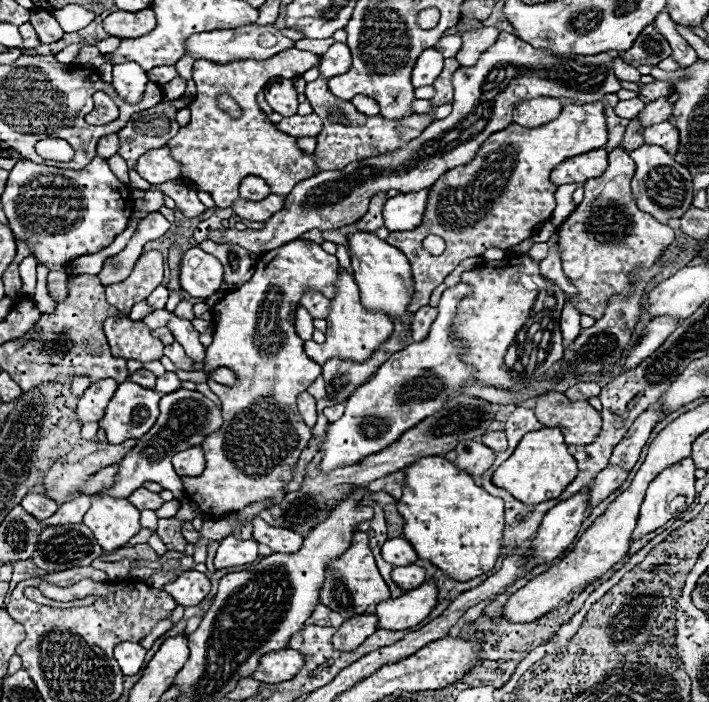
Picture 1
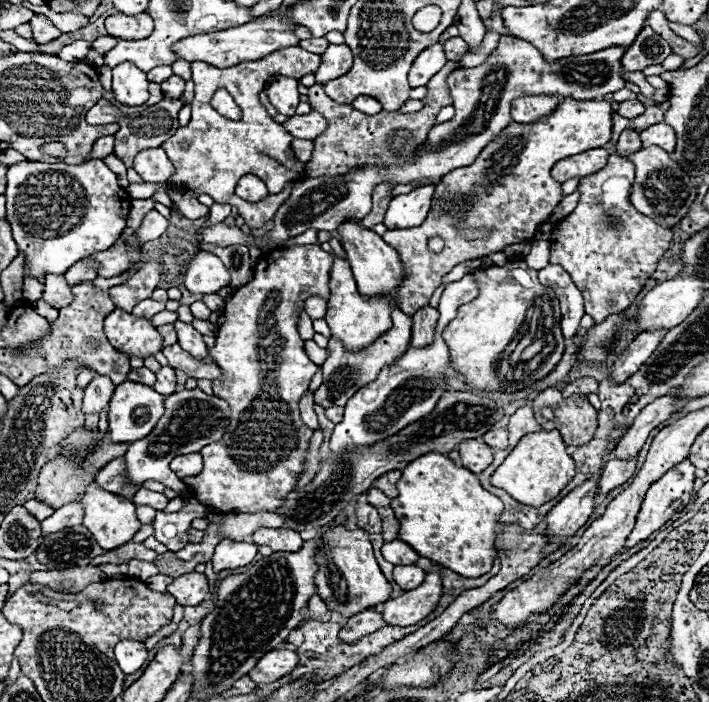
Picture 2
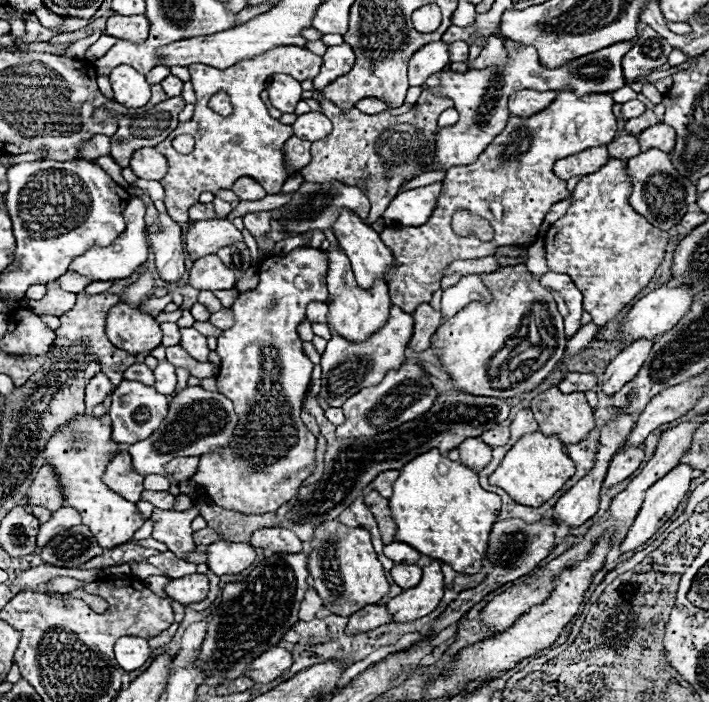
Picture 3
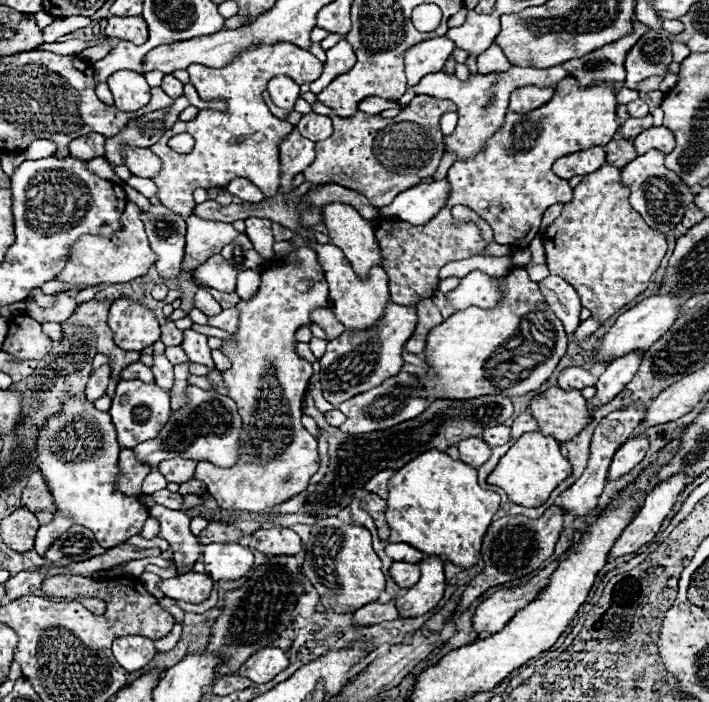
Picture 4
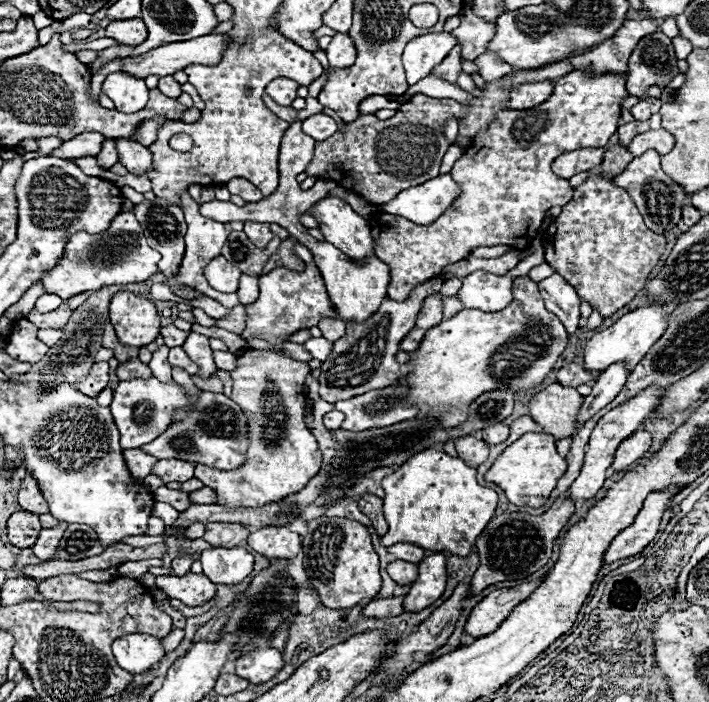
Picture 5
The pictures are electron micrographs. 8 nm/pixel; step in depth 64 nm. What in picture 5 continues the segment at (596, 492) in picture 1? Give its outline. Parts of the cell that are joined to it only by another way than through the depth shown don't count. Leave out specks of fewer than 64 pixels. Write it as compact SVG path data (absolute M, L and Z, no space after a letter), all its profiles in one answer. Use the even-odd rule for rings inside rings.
M636 430L630 438L626 438L618 446L612 468L618 472L618 470L624 470L624 468L632 466L634 462L638 462L642 458L642 454L648 450L650 440L652 440L652 436L646 430Z

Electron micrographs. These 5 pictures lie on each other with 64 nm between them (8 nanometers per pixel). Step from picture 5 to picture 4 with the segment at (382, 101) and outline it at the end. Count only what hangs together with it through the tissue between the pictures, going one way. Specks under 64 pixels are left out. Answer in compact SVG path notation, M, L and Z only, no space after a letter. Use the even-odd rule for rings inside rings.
M369 96L358 104L358 110L366 112L366 114L380 114L382 110L398 108L398 106L400 106L398 102L390 102L390 100L384 100L384 98L378 96Z

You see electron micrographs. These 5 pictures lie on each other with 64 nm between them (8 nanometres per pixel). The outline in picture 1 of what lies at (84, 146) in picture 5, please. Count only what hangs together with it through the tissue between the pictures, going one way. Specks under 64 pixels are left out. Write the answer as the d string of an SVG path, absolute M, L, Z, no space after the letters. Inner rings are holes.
M110 134L110 136L102 136L98 146L96 146L96 154L102 158L110 158L118 152L118 134Z

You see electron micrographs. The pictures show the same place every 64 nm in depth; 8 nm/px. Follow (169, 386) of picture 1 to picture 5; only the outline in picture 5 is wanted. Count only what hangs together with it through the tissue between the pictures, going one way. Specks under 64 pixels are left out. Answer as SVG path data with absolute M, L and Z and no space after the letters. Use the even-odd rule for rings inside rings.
M160 346L154 354L152 354L152 360L148 362L150 370L152 370L152 376L156 376L158 380L162 382L170 382L172 380L172 368L170 364L166 362L166 354L168 354L168 346Z

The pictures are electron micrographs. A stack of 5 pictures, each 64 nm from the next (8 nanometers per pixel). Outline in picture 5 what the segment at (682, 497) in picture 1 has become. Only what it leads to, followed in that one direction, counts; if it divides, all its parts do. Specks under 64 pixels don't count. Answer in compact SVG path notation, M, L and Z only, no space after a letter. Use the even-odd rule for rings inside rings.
M670 488L670 492L650 494L646 498L642 510L638 512L634 524L628 526L626 530L622 530L622 534L618 534L612 540L612 544L608 546L608 550L604 552L604 564L612 564L616 560L640 554L654 540L662 514L666 510L666 504L678 490L680 488Z

